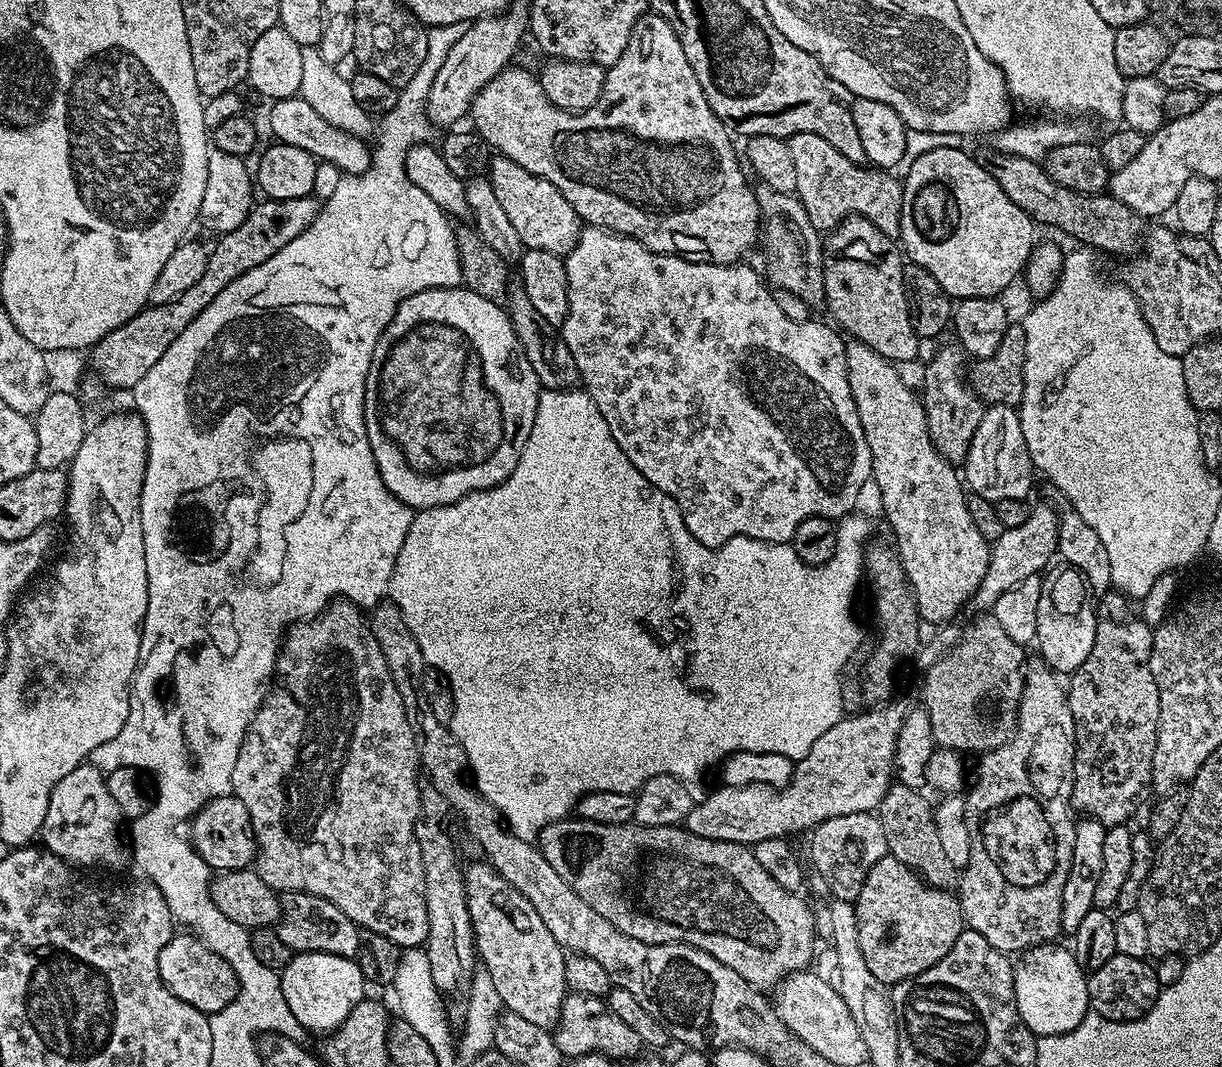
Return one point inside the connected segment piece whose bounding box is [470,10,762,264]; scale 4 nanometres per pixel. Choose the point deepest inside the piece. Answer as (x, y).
(651, 160)

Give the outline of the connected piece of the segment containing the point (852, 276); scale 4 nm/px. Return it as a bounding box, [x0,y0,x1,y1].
[823,216,921,366]

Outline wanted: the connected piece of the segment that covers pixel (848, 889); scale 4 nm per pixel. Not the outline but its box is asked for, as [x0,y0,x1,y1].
[811,812,888,901]

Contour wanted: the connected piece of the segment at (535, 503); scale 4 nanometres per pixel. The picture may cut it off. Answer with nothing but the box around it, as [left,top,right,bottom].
[387,390,872,841]

